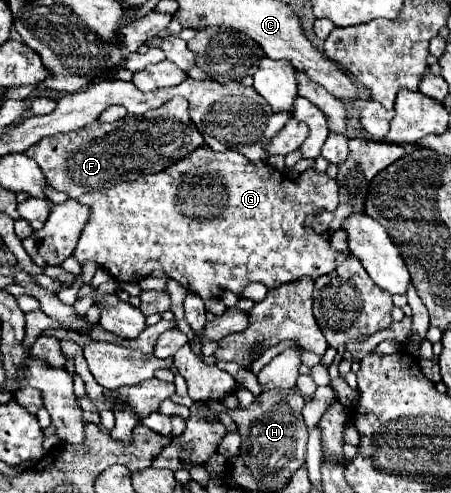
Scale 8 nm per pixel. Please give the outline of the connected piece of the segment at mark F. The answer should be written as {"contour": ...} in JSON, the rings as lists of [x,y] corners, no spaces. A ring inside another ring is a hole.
{"contour":[[[175,96],[173,100],[143,116],[127,114],[123,120],[111,124],[95,120],[77,132],[49,136],[33,144],[25,154],[39,164],[47,182],[55,190],[65,192],[69,198],[79,198],[85,192],[113,188],[121,182],[161,172],[165,166],[189,156],[195,148],[205,146],[203,136],[189,118],[187,106],[189,104],[183,96]]]}

